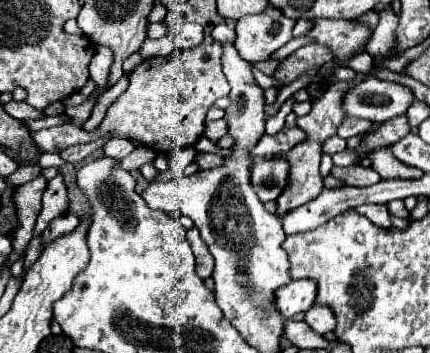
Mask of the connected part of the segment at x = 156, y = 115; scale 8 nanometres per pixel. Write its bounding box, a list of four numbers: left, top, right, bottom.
[32,42,230,152]

